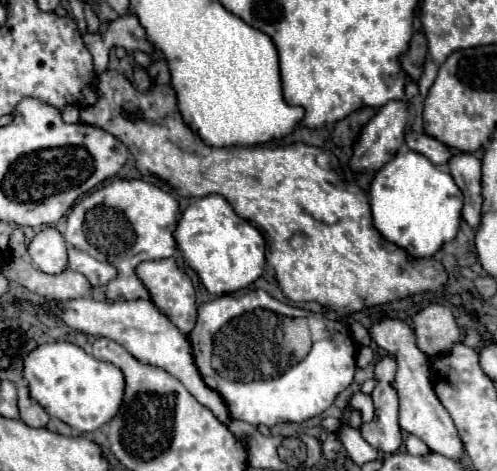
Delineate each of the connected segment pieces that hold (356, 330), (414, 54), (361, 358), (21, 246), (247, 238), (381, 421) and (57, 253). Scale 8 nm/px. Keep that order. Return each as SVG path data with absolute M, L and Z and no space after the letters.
M355 322L350 325L350 331L354 341L360 346L370 346L371 344L371 337L365 327Z
M414 33L412 41L410 41L410 49L402 61L402 67L404 71L414 79L418 81L420 75L422 75L422 69L424 69L424 59L426 59L426 51L428 51L428 45L426 45L426 37L422 33Z
M360 347L360 349L358 349L358 353L356 353L356 365L358 365L360 369L368 367L368 365L372 363L372 359L374 359L374 353L372 353L370 347Z
M18 227L10 235L10 249L14 257L24 257L26 255L26 243L24 243L24 229Z
M222 195L196 199L182 213L176 227L178 249L186 263L200 275L204 287L214 295L228 295L252 285L266 265L266 241L262 233L238 217L232 205Z
M384 357L376 365L378 385L372 393L374 399L374 419L360 427L362 437L384 453L396 453L402 445L402 429L398 425L398 393L392 387L396 373L396 361Z
M48 227L42 229L28 245L28 255L32 259L32 265L40 269L42 273L62 273L68 267L68 255L66 255L66 241L60 235L58 229Z

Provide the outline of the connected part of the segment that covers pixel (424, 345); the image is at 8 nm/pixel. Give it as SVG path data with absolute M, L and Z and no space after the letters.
M430 305L414 317L416 345L422 353L442 355L460 341L460 329L452 317L452 311L444 305Z

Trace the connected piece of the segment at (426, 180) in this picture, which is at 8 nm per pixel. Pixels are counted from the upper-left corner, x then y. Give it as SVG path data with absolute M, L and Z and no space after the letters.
M408 151L396 155L374 177L370 187L374 227L386 241L400 245L410 257L432 257L460 229L462 193L444 169L432 165L424 155Z

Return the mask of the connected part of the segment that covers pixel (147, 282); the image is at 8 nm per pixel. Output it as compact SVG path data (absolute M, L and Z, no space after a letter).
M170 257L170 259L162 259L162 261L144 261L136 267L136 275L148 289L152 303L164 315L168 315L182 333L188 335L192 331L192 325L196 325L196 293L194 293L194 285L192 285L190 277L178 267L176 259Z

